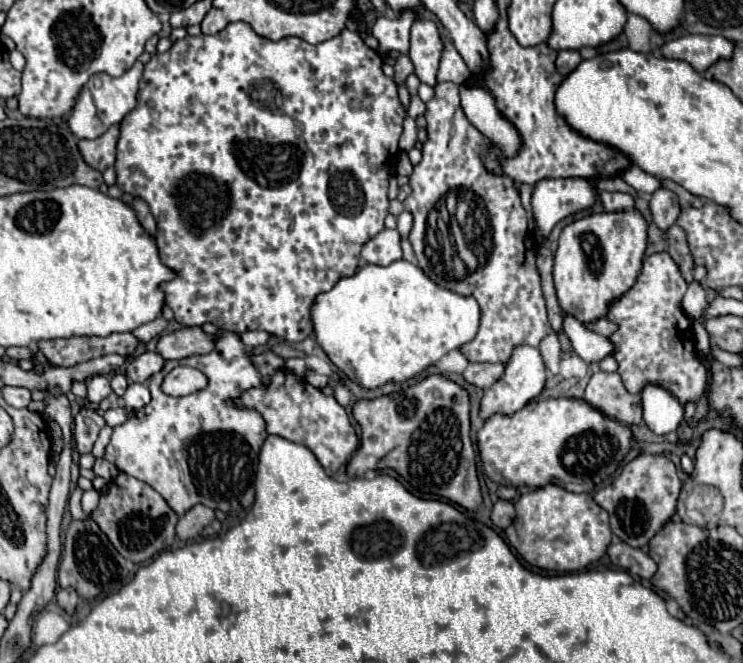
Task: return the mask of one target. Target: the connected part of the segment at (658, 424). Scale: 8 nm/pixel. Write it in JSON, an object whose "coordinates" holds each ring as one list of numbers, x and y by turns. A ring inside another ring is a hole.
{"coordinates":[[646,386,642,392,644,422,656,434,674,432,684,416,682,404,664,388]]}

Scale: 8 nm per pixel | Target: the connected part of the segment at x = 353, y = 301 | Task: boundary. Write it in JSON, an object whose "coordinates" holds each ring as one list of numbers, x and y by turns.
{"coordinates":[[396,260,388,266,364,264,356,274,340,278,332,290,318,294,310,310,314,336,328,358,362,388,376,388,390,380,406,382,430,364,436,364,446,352,470,342,480,324,480,308,472,296,460,296,434,284,418,266]]}

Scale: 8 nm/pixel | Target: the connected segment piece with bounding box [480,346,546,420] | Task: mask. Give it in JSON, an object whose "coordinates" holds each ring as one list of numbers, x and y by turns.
{"coordinates":[[518,346,514,348,508,364,506,364,506,372,504,376,492,384,484,396,482,396,482,402,480,402,480,418,482,420,488,420,492,414,514,414,518,412,520,408,524,408,532,398,536,398,542,388,544,388,544,382,546,382,546,366,542,362,542,356,538,352,538,348,532,348,532,346]]}

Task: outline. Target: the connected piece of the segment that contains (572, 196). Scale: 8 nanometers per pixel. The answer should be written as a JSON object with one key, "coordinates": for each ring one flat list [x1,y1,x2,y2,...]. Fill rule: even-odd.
{"coordinates":[[542,178,532,188,534,234,548,236,568,214,598,202,596,190,584,178]]}

